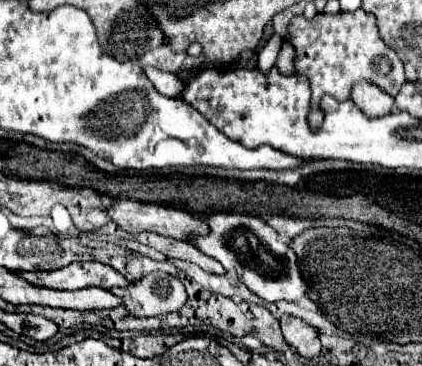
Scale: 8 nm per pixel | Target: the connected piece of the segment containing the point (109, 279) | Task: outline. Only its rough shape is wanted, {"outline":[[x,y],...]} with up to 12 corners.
{"outline":[[75,262],[51,272],[17,272],[43,288],[113,288],[129,282],[111,266]]}

